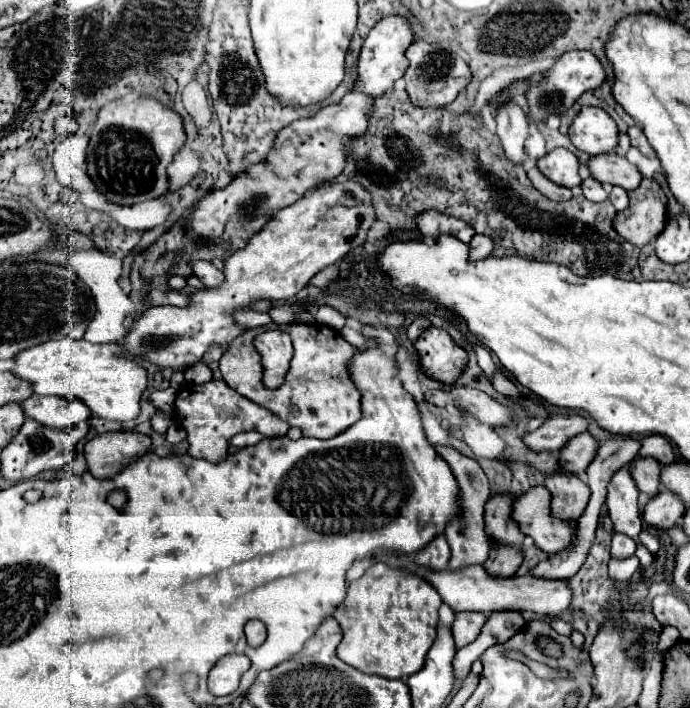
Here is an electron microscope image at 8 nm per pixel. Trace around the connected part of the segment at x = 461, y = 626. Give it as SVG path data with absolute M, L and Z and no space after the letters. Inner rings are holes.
M457 613L455 621L453 621L453 627L451 627L455 647L461 649L467 643L471 643L479 635L485 621L487 621L485 613Z

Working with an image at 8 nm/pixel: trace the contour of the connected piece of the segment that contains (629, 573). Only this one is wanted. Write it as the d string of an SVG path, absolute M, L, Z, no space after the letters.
M629 557L629 559L623 559L623 561L617 561L617 559L611 559L609 563L609 577L613 581L619 581L619 583L629 583L633 579L633 573L637 571L639 567L639 559L637 557Z

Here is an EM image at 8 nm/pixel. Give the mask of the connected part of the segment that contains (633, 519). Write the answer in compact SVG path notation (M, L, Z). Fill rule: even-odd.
M627 467L619 469L613 475L613 481L609 483L609 493L607 493L609 517L611 517L617 533L627 535L633 541L637 541L637 545L641 545L639 543L641 517L639 517L637 495L639 495L639 491L635 487L635 481L629 477Z

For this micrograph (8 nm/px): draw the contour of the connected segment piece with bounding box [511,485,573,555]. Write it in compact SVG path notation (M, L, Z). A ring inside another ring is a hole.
M543 485L531 487L513 501L511 517L519 529L533 537L535 545L547 555L563 551L573 541L573 527L551 515L549 491Z

